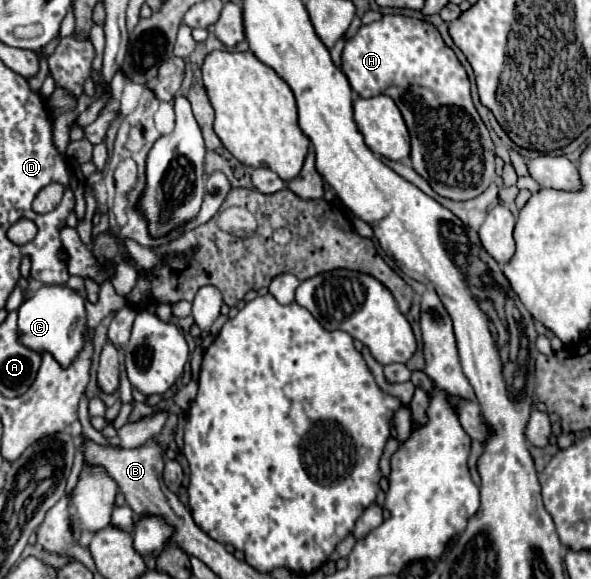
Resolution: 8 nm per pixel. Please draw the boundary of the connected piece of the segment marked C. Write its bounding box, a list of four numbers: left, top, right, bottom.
[17,285,87,369]

